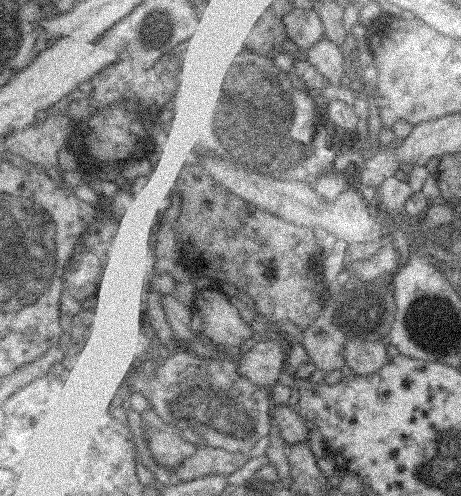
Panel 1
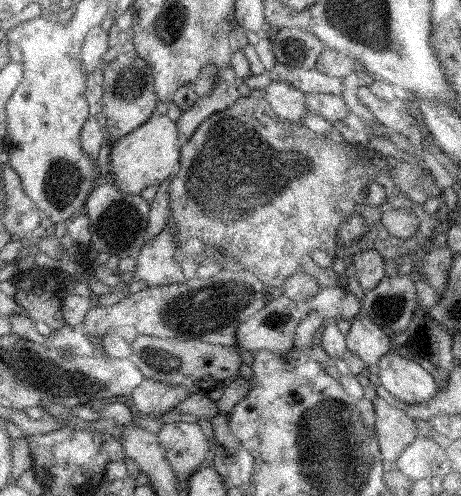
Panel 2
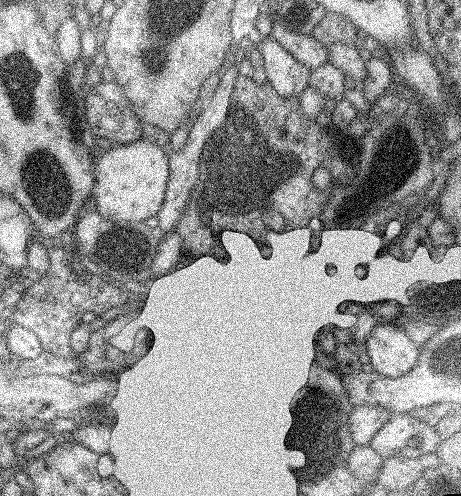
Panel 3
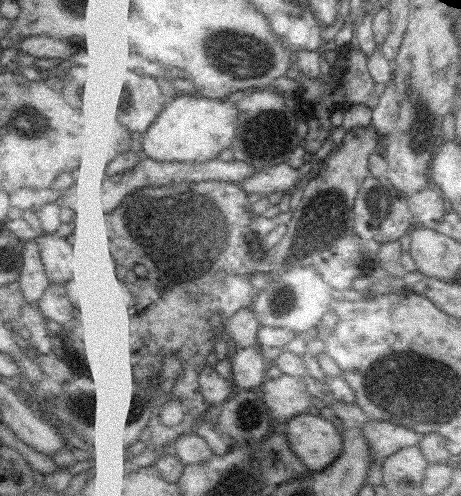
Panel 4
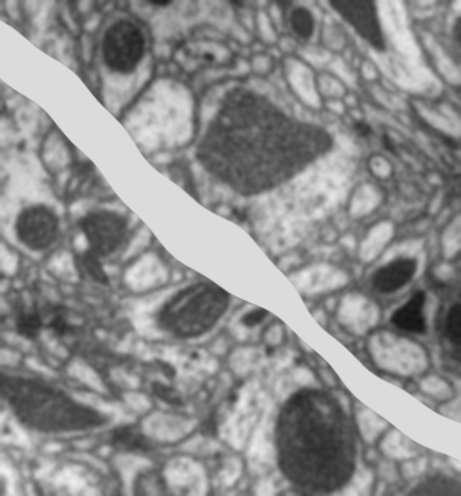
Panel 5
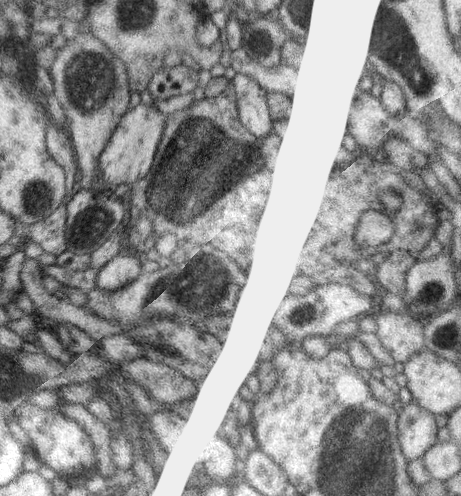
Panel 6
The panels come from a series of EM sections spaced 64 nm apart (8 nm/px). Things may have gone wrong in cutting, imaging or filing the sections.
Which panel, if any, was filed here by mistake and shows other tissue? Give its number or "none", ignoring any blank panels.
1

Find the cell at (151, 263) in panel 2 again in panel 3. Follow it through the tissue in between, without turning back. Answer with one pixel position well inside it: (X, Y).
(170, 251)

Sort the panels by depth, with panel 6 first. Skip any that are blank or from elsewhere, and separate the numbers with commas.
6, 5, 2, 4, 3

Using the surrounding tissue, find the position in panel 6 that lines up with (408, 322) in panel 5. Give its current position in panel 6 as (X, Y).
(446, 341)

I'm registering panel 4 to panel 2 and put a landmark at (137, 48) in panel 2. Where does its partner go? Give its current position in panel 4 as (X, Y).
(51, 95)

